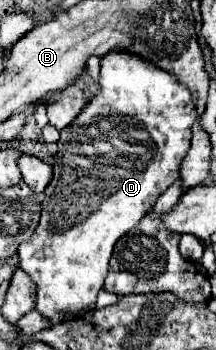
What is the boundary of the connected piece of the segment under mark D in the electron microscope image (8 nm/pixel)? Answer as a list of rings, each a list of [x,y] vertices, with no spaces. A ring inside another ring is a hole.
[[[110,52],[102,58],[100,92],[86,104],[82,114],[60,132],[58,154],[54,156],[54,178],[44,190],[38,228],[32,238],[18,248],[20,268],[38,286],[36,310],[42,316],[48,316],[56,324],[62,312],[80,312],[86,306],[94,306],[118,238],[136,228],[156,204],[158,196],[180,178],[180,160],[190,148],[190,128],[194,120],[196,108],[190,92],[178,84],[174,76],[130,52]]]

